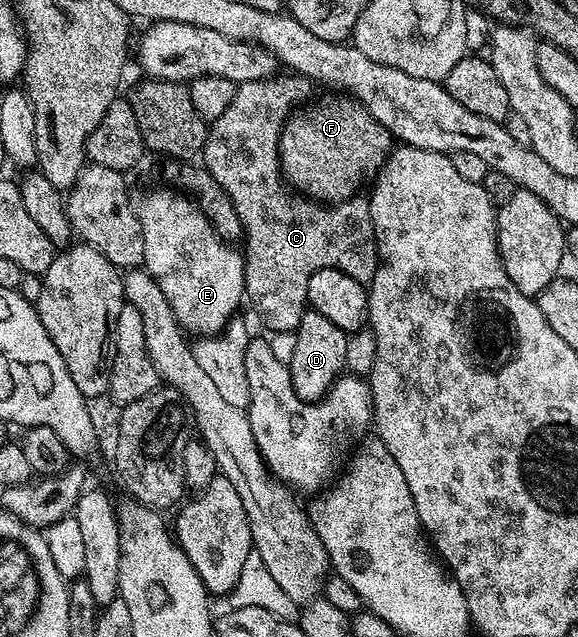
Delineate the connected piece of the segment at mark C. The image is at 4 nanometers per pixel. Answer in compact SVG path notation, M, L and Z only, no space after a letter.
M276 74L268 80L254 80L238 85L233 102L229 102L229 110L225 110L221 118L210 121L207 141L201 153L202 167L223 187L229 202L233 202L233 210L237 210L237 218L241 218L245 300L248 305L251 303L255 307L268 333L295 331L305 311L309 278L313 278L317 270L336 268L367 286L375 277L379 265L371 210L366 199L352 198L342 200L340 204L324 204L289 190L285 183L283 171L279 168L279 135L284 120L300 105L312 99L313 84L306 76L283 75L287 76Z

